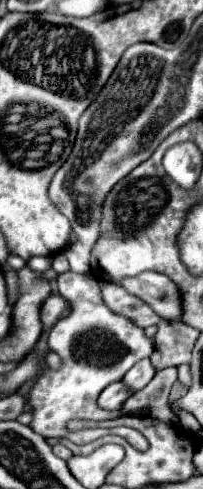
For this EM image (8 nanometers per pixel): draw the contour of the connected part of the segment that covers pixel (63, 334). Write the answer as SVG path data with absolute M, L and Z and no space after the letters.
M65 272L57 278L57 288L59 294L71 304L71 312L65 318L57 320L47 338L49 348L61 356L61 366L57 370L45 368L37 376L37 382L31 386L27 398L33 414L29 426L43 438L67 436L65 424L73 418L107 420L127 416L129 412L123 410L99 408L97 398L105 390L105 386L121 380L135 362L151 356L153 352L153 340L143 334L143 328L107 308L101 298L99 280L95 276L91 276L89 272Z

